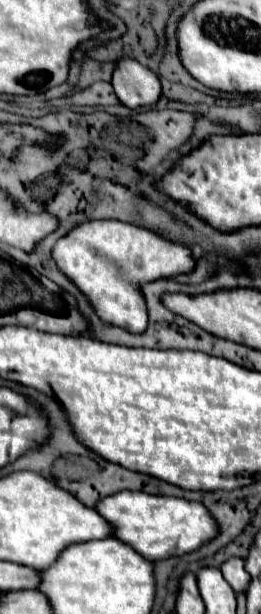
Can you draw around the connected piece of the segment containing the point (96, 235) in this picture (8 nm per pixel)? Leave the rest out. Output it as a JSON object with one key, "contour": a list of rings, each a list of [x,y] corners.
{"contour":[[[114,219],[84,223],[84,227],[78,227],[72,235],[60,239],[52,249],[52,255],[62,273],[90,297],[94,309],[104,321],[120,325],[132,333],[142,333],[148,325],[140,283],[188,273],[196,267],[188,247],[170,243],[152,231]]]}

